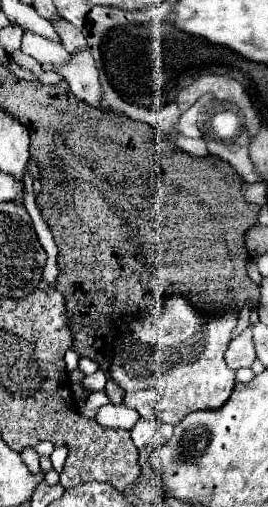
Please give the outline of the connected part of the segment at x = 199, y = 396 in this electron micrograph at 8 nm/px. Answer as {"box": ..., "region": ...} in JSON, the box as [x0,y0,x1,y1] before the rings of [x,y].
{"box":[110,296,236,426],"region":[[[170,296],[164,312],[154,324],[152,316],[142,312],[140,318],[120,326],[110,374],[114,382],[125,390],[124,396],[126,392],[144,392],[148,404],[152,406],[152,416],[155,416],[154,404],[160,394],[158,420],[174,426],[186,414],[196,410],[216,410],[230,398],[236,386],[236,372],[226,366],[224,352],[234,328],[234,312],[222,316],[204,316],[196,312],[188,300]]]}

